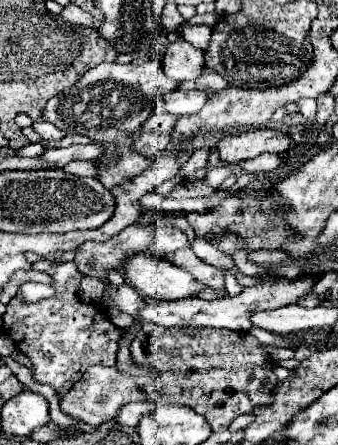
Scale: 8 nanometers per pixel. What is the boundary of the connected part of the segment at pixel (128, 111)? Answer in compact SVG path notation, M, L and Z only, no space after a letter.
M146 61L142 65L118 65L118 63L100 63L98 67L80 75L80 79L70 87L70 91L62 91L62 95L54 95L44 109L44 119L54 123L60 131L88 135L96 141L114 141L118 143L118 159L112 163L94 163L98 169L98 179L108 189L114 189L150 167L154 161L140 157L138 153L130 153L130 131L138 131L140 125L158 111L158 101L168 91L176 89L176 81L168 79L162 71L160 61Z

